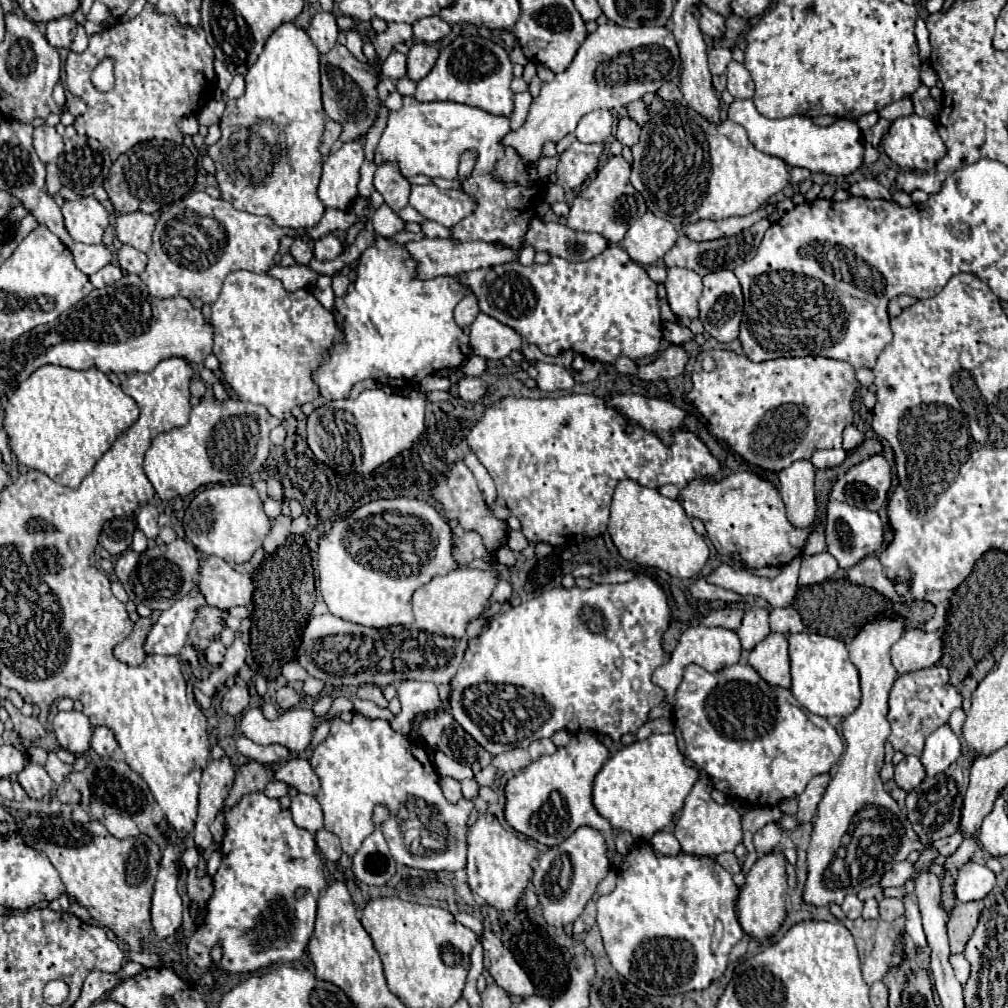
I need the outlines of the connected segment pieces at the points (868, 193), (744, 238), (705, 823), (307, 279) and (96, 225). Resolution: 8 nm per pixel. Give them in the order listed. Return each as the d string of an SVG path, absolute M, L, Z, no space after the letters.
M864 179L861 183L853 183L853 185L849 185L847 191L849 191L851 195L863 195L863 197L871 197L871 199L875 199L875 197L891 199L889 189L885 189L885 187L875 179Z
M761 219L757 223L753 223L749 229L743 229L739 235L733 235L733 237L723 237L723 239L717 239L717 241L691 241L687 235L679 235L675 247L663 257L665 265L667 267L685 267L685 269L693 269L695 273L699 273L701 277L703 275L709 275L711 271L719 271L719 269L735 269L737 263L743 263L747 253L753 249L759 247L765 231L771 227L771 221L769 219Z
M699 771L701 777L695 783L693 791L689 793L689 797L685 799L685 807L679 815L679 821L675 825L675 837L681 843L683 853L691 853L691 855L707 855L707 857L715 857L719 853L725 851L733 851L741 841L743 841L743 831L741 831L741 813L731 805L719 805L711 799L711 781L709 777Z
M273 265L269 269L269 275L277 277L283 281L287 291L297 291L297 289L311 289L317 283L317 273L309 269L307 265L293 265L293 267L281 267Z
M79 197L67 201L63 207L65 227L75 241L101 243L105 229L109 227L109 213L95 197Z

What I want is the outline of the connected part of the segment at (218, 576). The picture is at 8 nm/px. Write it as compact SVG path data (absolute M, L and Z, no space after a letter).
M205 557L199 571L199 589L207 603L217 609L231 609L235 605L249 605L253 597L251 577L237 573L227 561L219 557Z

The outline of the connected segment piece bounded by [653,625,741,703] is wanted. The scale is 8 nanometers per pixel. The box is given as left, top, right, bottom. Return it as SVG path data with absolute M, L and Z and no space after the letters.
M703 625L689 627L681 635L675 651L671 653L671 661L665 663L663 667L659 667L653 673L653 683L657 683L659 687L663 687L667 691L665 701L667 703L673 703L675 701L675 691L677 691L681 679L683 679L683 673L685 673L685 667L687 665L697 663L703 669L707 669L709 673L715 673L715 671L721 671L723 667L729 667L729 665L739 663L739 659L741 659L741 641L739 641L739 637L737 637L735 631L723 629L723 627L703 627Z

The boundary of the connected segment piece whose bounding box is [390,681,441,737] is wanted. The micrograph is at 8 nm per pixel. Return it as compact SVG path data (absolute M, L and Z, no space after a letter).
M403 681L397 685L397 695L401 701L401 713L395 717L395 721L390 721L390 725L409 737L412 721L419 713L429 713L441 707L441 699L435 683Z

